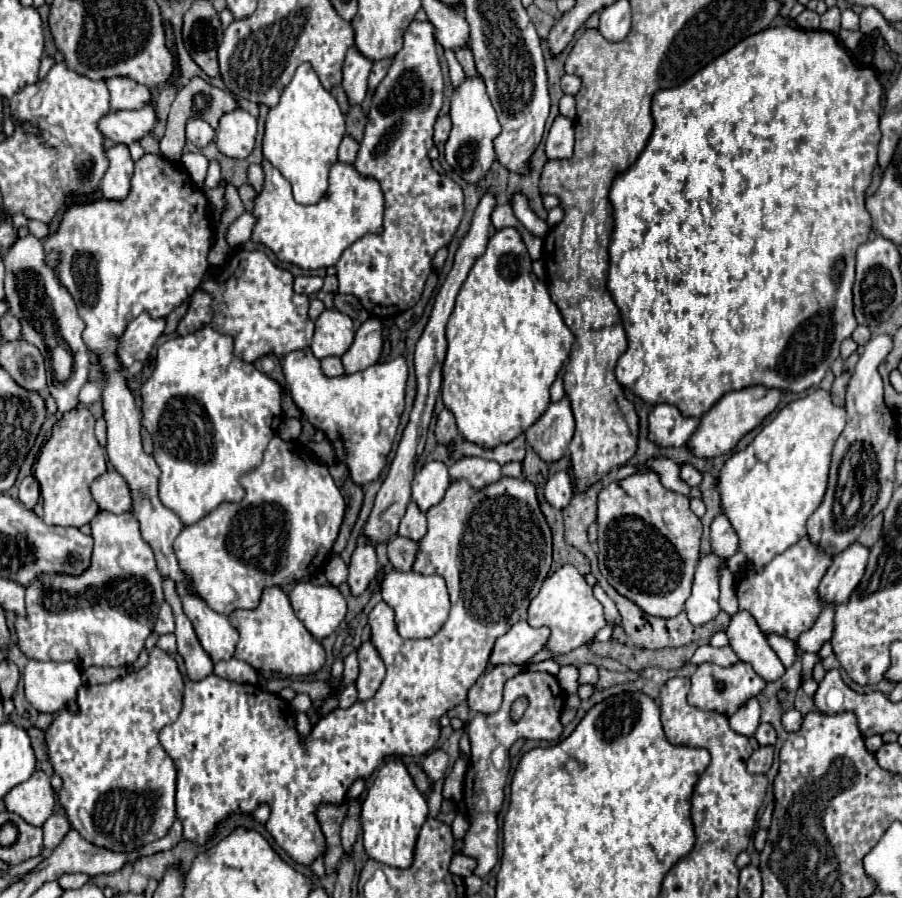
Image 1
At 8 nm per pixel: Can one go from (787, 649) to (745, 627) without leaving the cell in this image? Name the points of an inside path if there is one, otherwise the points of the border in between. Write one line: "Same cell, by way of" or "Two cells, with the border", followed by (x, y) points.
Two cells, with the border (765, 635), (768, 644), (772, 647), (772, 650), (774, 650), (774, 652), (778, 655), (778, 658), (780, 658), (785, 668)

